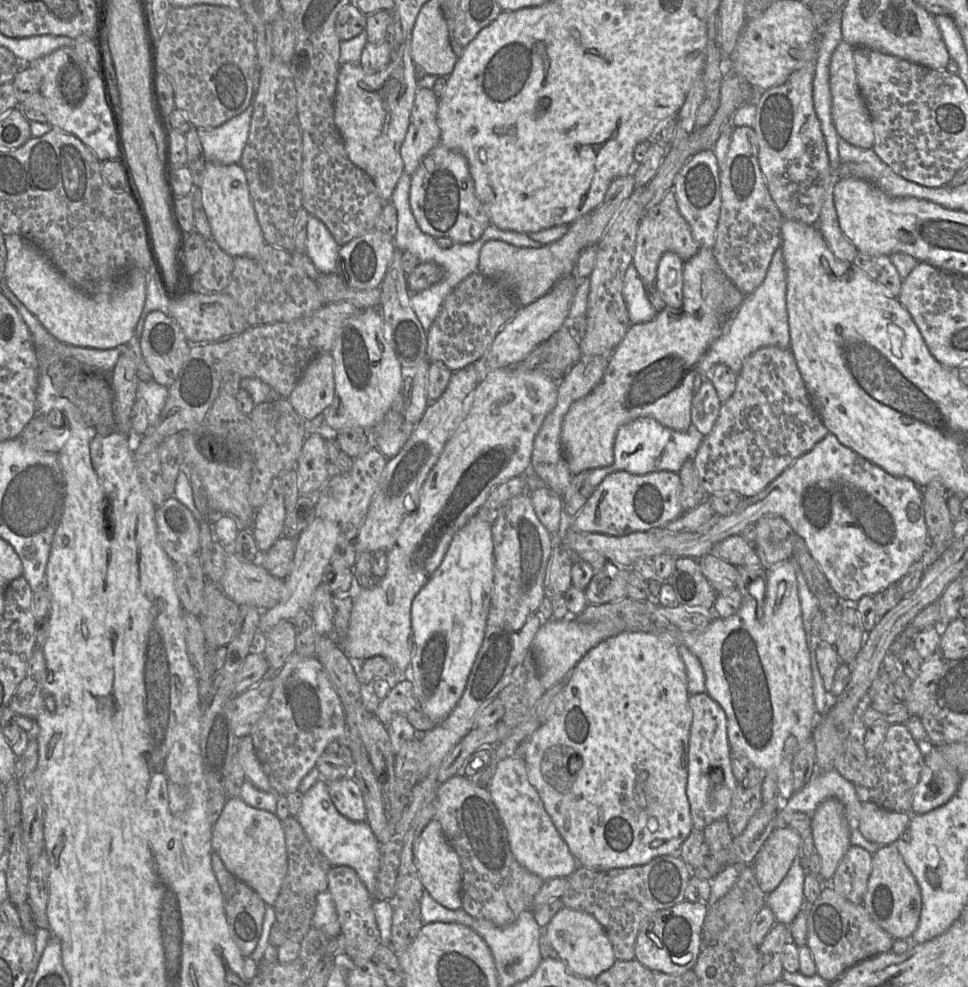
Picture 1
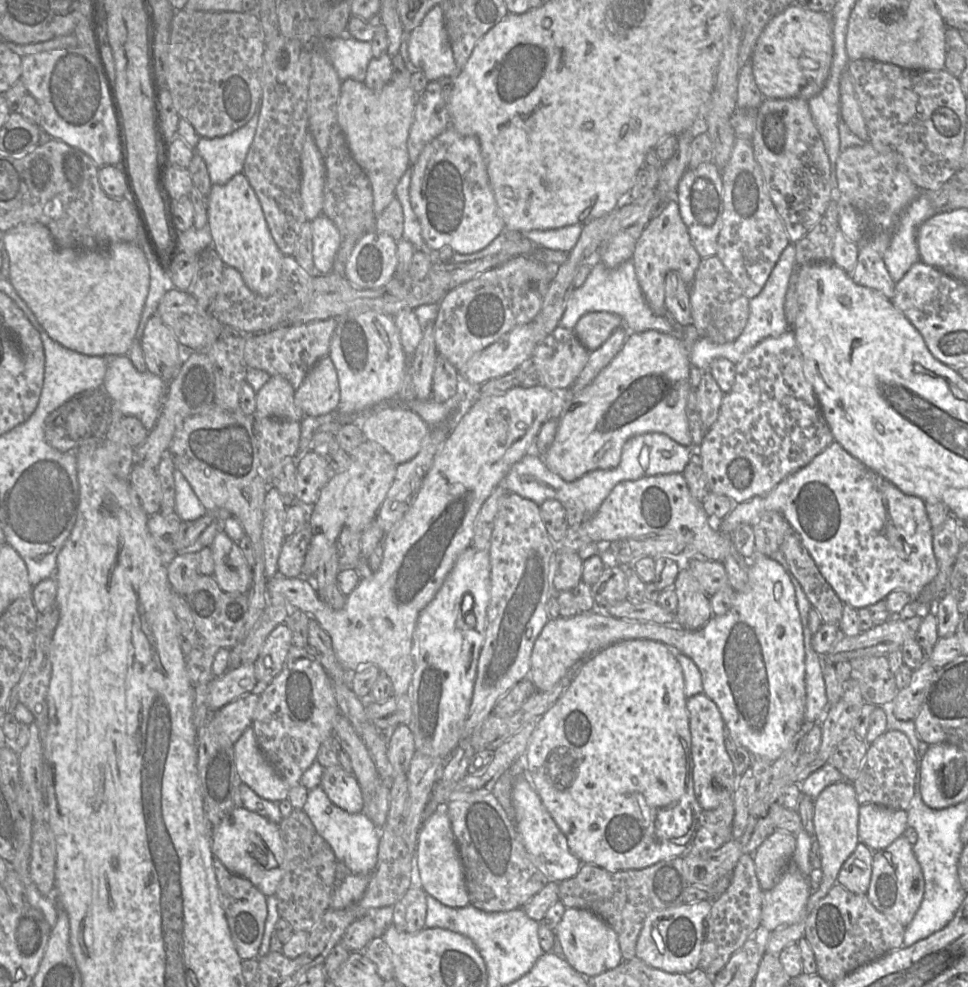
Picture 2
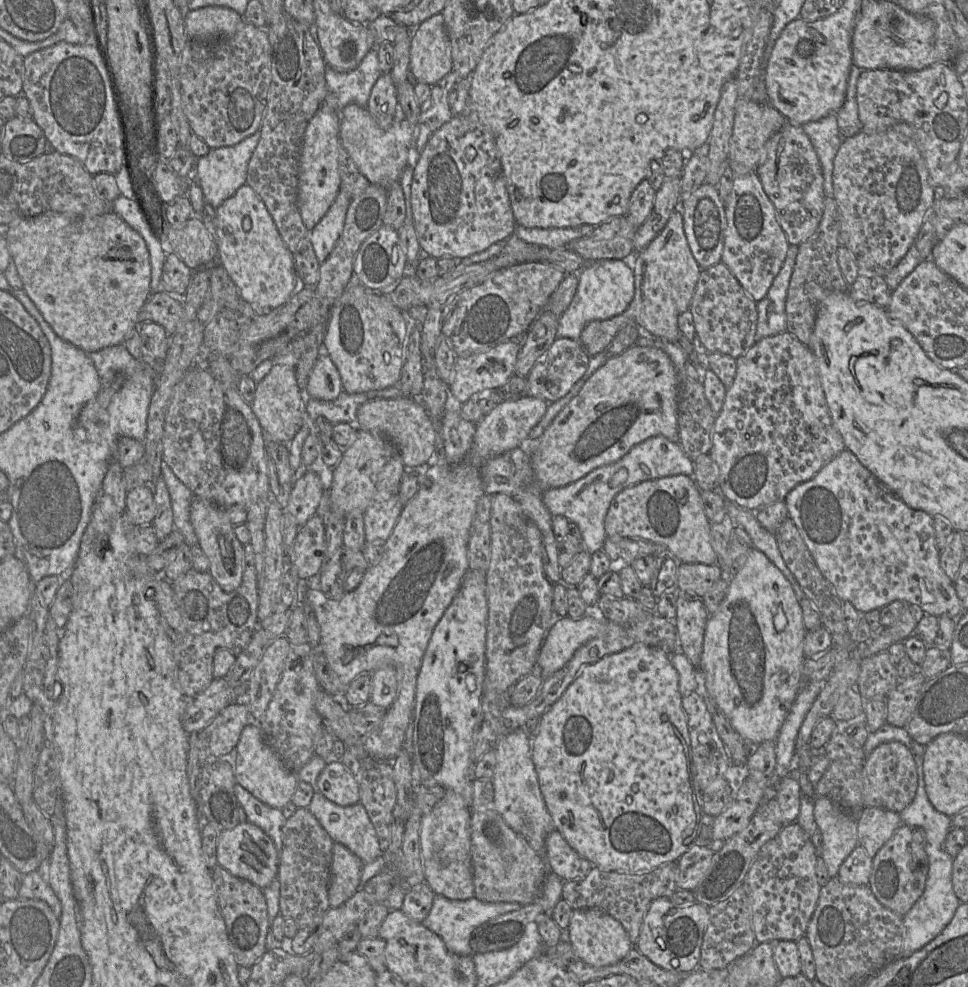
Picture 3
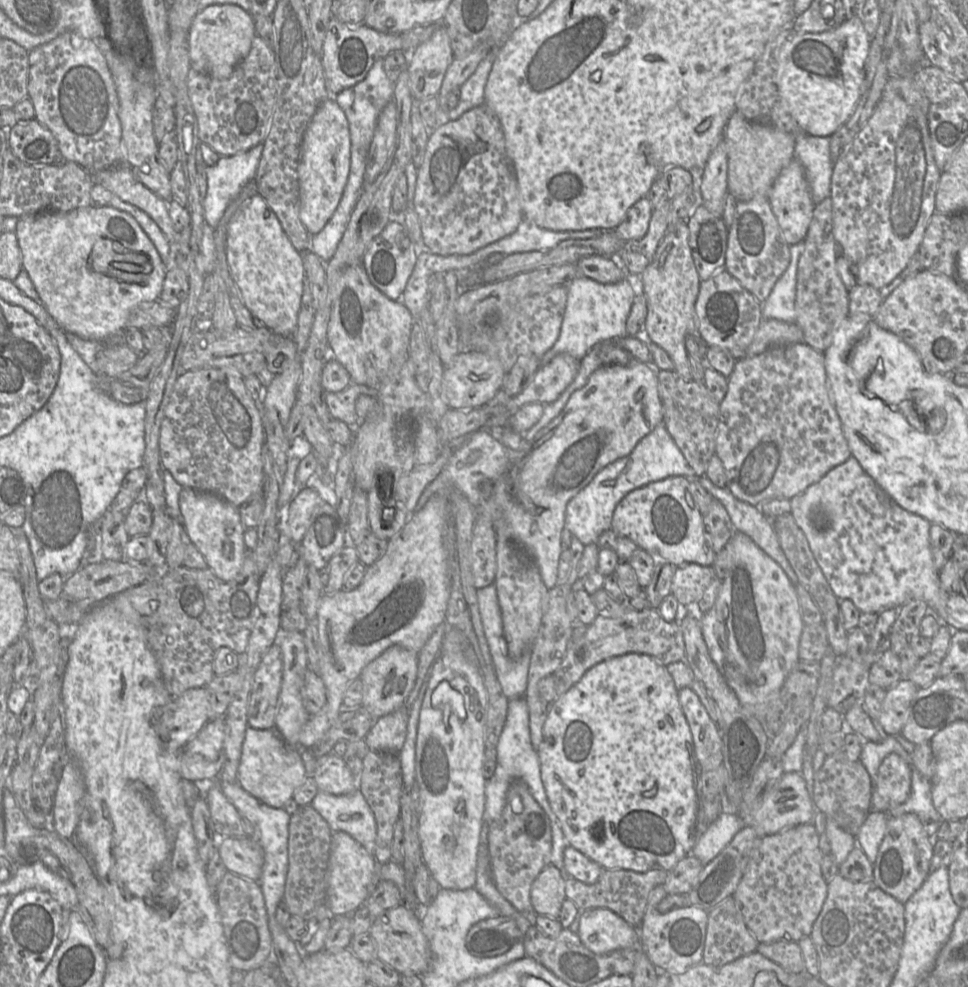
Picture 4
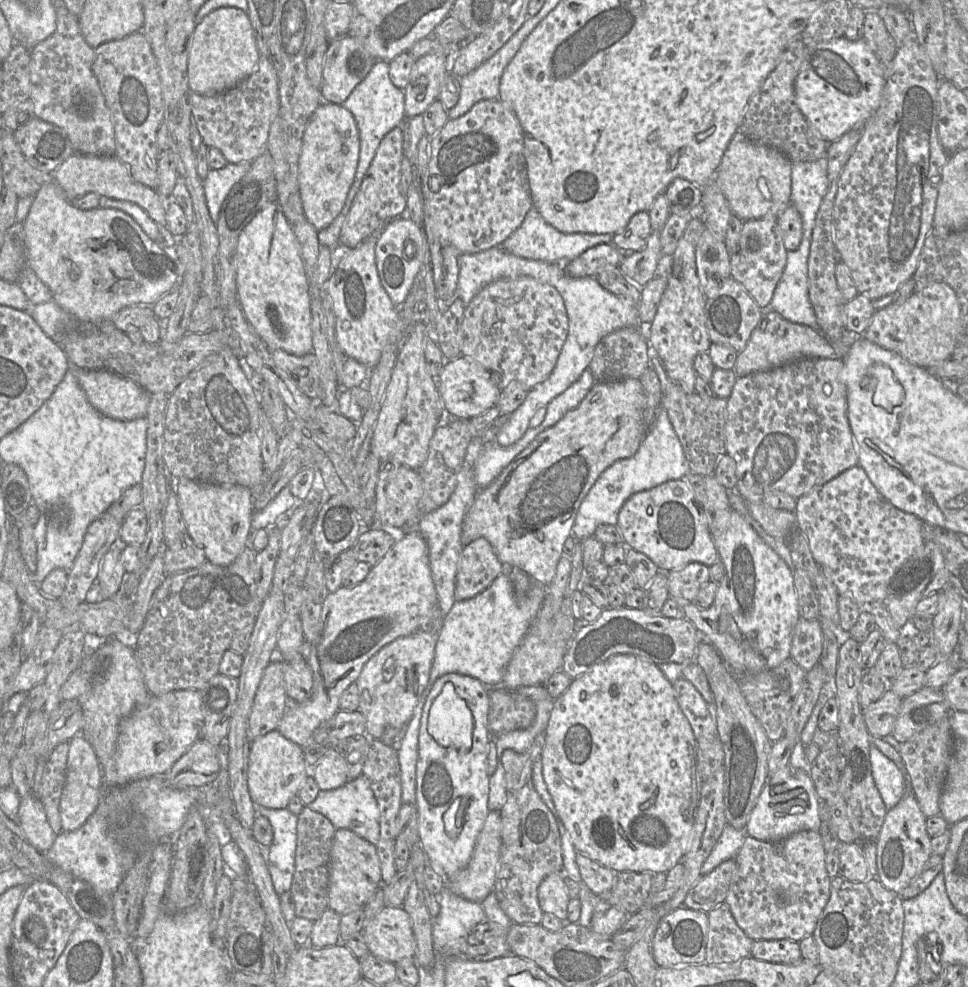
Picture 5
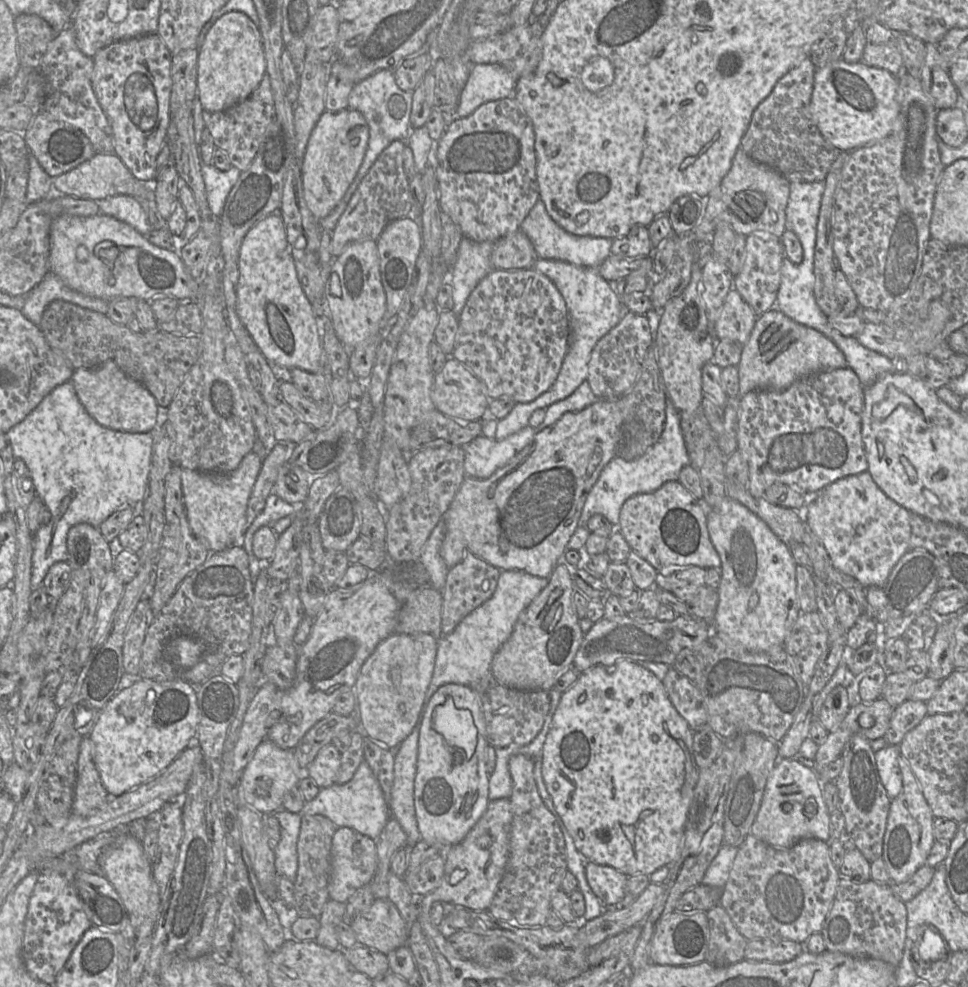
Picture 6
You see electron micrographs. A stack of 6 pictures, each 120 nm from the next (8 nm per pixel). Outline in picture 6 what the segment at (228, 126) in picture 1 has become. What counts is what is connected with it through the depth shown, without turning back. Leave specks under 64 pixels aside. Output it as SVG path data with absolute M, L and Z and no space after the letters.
M201 161L201 173L209 209L213 216L219 218L226 198L240 177L241 171L234 166L227 171L220 171L214 165L205 164Z

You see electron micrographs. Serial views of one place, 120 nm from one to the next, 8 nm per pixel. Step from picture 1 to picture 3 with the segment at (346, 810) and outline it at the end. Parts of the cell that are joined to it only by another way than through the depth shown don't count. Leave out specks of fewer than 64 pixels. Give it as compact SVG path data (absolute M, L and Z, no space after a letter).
M340 760L327 761L317 778L316 788L328 800L340 806L349 806L360 801L357 777Z

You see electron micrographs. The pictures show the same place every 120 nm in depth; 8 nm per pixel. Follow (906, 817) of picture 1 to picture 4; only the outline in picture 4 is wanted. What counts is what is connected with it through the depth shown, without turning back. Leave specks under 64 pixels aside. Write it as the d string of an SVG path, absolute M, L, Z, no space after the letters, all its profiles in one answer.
M872 810L856 836L857 846L863 850L872 864L884 839L889 817L886 812Z

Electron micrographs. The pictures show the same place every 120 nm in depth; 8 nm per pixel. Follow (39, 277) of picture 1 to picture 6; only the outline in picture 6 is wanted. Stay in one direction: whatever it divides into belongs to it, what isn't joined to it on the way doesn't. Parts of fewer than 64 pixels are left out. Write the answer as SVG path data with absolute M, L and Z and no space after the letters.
M102 213L87 217L60 215L51 223L49 243L49 270L65 285L85 295L106 301L116 297L139 298L145 301L173 297L180 303L197 300L199 297L200 285L187 272L177 250L167 250L153 245L132 226L112 216Z

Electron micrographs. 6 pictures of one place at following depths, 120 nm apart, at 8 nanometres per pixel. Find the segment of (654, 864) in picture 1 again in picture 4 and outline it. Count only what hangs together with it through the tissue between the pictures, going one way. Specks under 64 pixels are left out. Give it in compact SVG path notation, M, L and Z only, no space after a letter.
M602 869L598 880L593 884L585 884L573 877L565 879L565 895L580 910L607 908L622 917L631 926L638 928L644 917L649 893L666 881L668 871L652 869L644 873L626 869Z

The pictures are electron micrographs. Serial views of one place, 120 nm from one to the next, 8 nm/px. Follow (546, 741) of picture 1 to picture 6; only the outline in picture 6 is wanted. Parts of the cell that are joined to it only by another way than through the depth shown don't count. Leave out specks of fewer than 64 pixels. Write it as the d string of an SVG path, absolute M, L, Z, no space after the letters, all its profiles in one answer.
M620 659L616 661L614 666L595 666L580 673L576 683L562 693L541 755L536 759L541 760L542 776L554 808L572 837L576 849L586 861L598 865L609 865L627 876L632 876L651 875L657 869L669 866L679 858L682 851L687 813L698 781L699 768L694 759L693 731L675 709L663 682L651 671L637 662Z

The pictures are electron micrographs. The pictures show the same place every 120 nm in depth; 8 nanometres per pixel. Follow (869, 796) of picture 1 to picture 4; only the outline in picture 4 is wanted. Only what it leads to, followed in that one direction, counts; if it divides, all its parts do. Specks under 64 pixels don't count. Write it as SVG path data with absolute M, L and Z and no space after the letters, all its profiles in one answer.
M896 753L887 755L877 772L872 787L873 810L888 812L904 803L911 793L911 768Z

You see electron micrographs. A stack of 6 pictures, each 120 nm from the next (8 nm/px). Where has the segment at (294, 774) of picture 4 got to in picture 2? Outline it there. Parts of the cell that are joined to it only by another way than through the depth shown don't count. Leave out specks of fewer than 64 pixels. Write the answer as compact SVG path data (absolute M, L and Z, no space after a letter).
M248 727L233 745L236 770L241 782L248 785L258 796L263 799L281 802L288 798L290 787L277 774L262 753L253 730Z

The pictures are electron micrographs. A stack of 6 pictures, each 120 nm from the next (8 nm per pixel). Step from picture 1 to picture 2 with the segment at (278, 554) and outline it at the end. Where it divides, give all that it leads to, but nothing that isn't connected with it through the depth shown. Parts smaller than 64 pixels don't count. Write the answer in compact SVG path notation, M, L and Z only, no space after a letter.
M309 523L285 538L278 558L278 573L287 578L301 577L302 566L311 540Z

